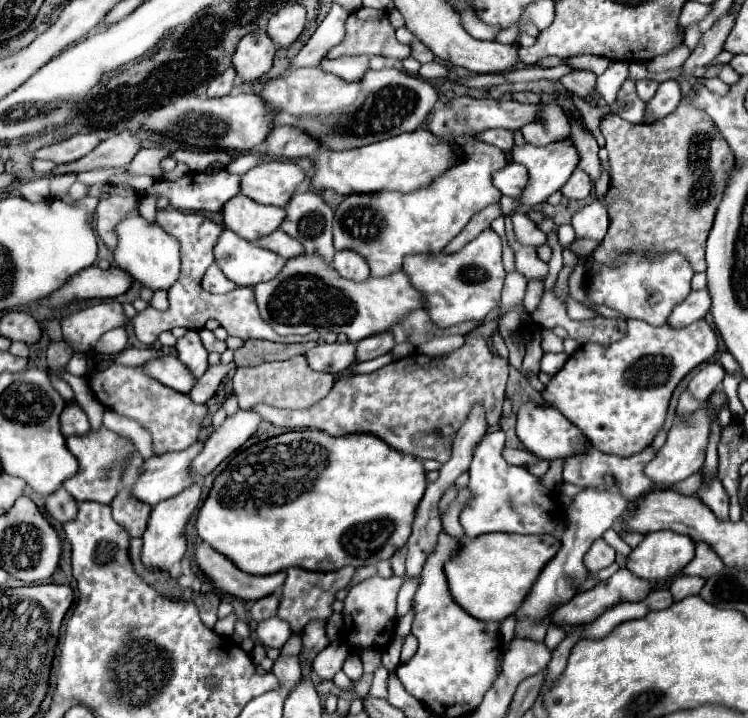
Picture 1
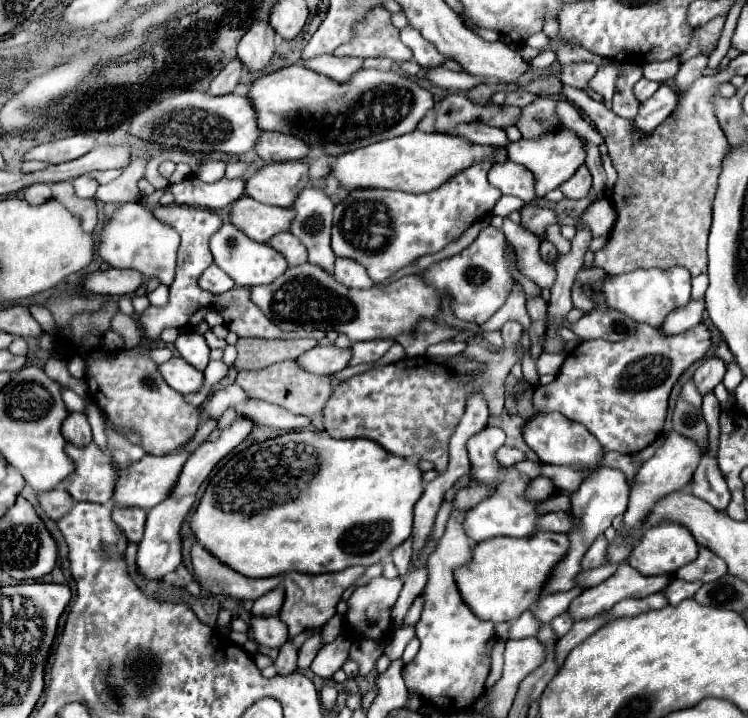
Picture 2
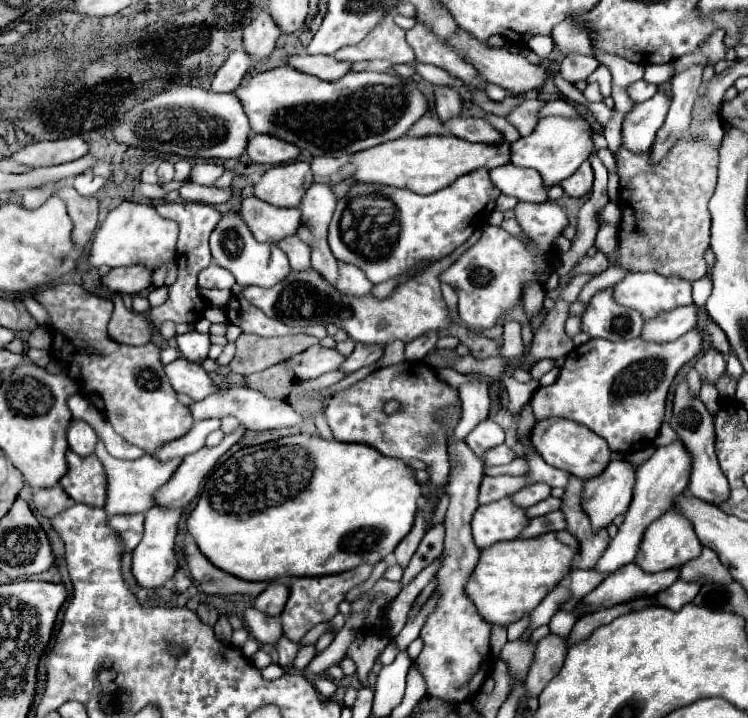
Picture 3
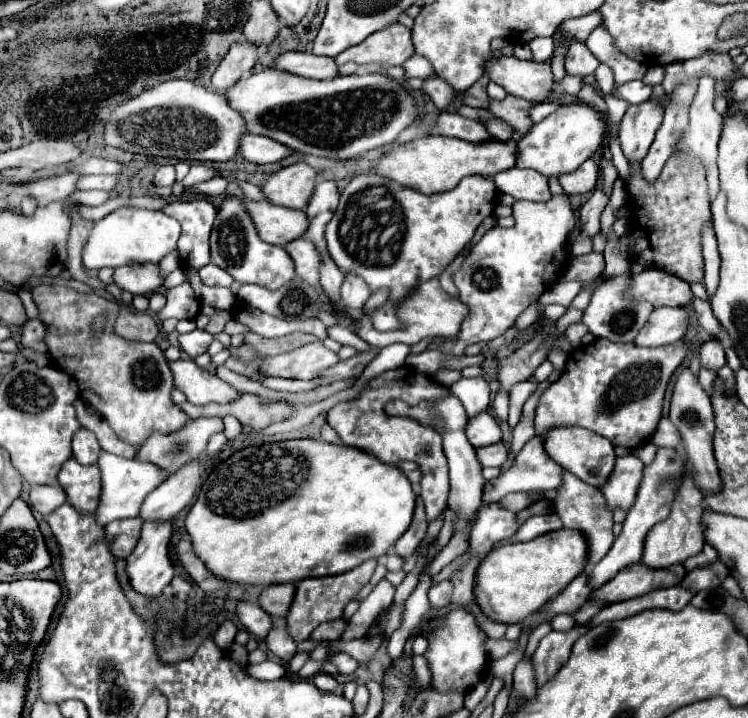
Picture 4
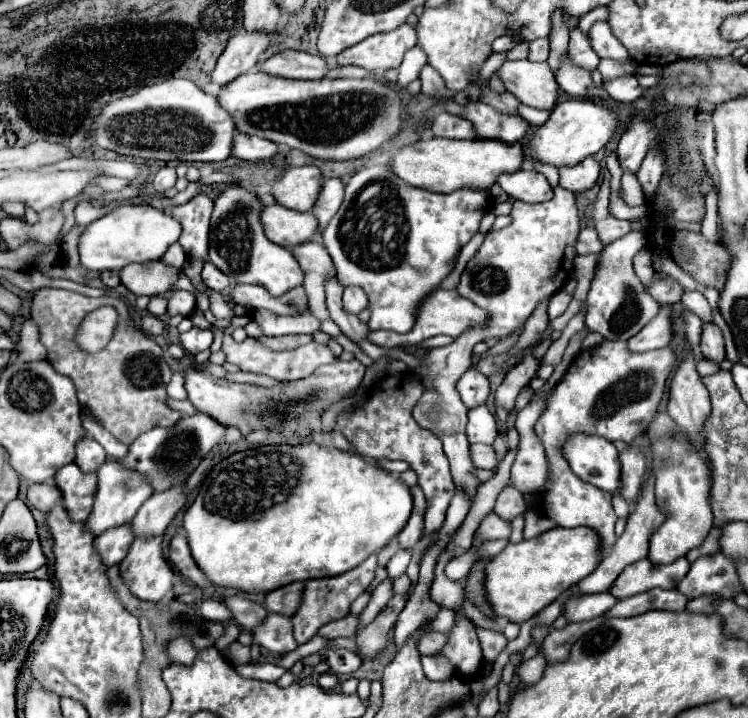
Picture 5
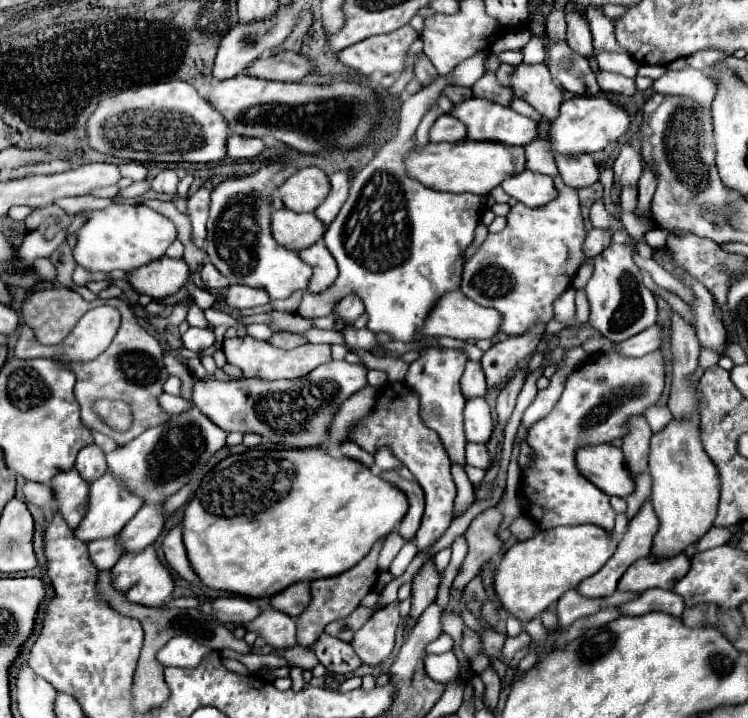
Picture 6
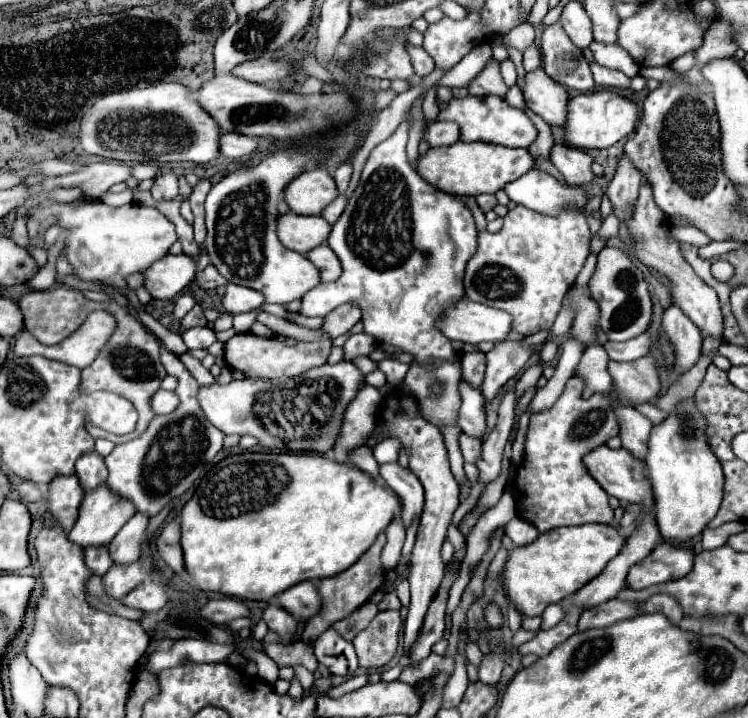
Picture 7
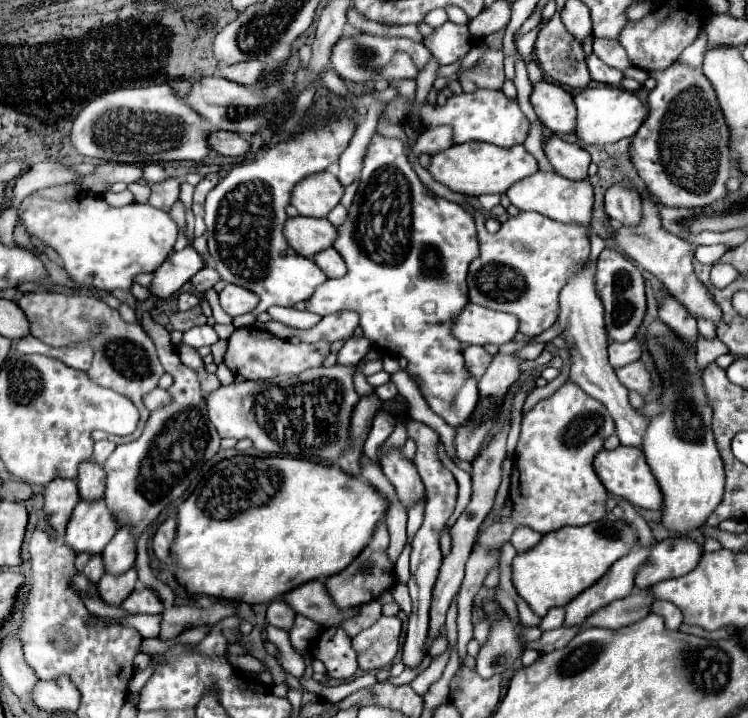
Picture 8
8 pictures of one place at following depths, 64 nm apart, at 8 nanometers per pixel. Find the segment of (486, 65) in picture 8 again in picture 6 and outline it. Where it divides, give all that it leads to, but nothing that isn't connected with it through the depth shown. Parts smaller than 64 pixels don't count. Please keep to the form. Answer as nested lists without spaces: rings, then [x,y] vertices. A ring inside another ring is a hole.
[[[486,72],[486,74],[472,86],[472,90],[474,90],[474,96],[476,96],[476,98],[484,98],[484,100],[496,102],[496,104],[500,104],[500,106],[510,106],[512,98],[514,98],[514,92],[512,92],[512,90],[508,90],[508,88],[504,88],[504,86],[500,86],[500,84],[496,82],[494,72]]]

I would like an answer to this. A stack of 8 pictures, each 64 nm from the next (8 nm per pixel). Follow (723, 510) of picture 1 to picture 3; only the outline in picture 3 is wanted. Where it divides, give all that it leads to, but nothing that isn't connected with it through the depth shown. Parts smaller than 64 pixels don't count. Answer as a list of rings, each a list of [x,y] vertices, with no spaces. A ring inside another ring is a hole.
[[[686,382],[678,384],[676,388],[674,416],[670,420],[670,426],[678,434],[678,438],[684,442],[688,452],[692,454],[694,464],[692,464],[692,474],[690,474],[690,484],[688,484],[690,494],[718,506],[718,502],[724,502],[724,498],[728,498],[728,480],[724,478],[718,466],[718,458],[714,454],[714,418],[708,414],[708,410],[704,408],[700,400],[694,400],[690,396]]]

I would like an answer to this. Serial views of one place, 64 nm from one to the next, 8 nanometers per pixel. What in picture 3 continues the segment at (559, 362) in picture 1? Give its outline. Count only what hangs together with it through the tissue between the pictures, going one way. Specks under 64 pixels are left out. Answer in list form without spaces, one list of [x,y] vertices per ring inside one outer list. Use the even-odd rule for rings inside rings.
[[[544,358],[544,360],[536,362],[536,366],[530,370],[530,374],[532,374],[532,378],[534,378],[534,380],[540,380],[540,378],[542,378],[546,372],[550,372],[552,368],[556,368],[556,362],[554,362],[554,360]]]

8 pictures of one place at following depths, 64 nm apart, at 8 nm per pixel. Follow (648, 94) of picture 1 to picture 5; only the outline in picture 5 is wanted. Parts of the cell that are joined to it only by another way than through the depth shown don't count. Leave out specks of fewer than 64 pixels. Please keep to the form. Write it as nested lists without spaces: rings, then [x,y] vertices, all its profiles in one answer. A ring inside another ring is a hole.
[[[622,76],[622,78],[616,78],[612,82],[608,82],[604,86],[608,90],[608,94],[618,100],[618,102],[634,102],[638,100],[642,94],[644,94],[644,88],[638,84],[636,78],[628,78],[628,76]]]

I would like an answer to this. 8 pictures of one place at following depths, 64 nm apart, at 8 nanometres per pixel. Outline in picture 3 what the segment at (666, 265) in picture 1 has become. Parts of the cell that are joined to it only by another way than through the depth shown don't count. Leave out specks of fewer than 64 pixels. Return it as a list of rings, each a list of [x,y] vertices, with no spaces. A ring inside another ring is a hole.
[[[634,272],[634,274],[626,274],[616,284],[614,300],[620,306],[640,312],[642,318],[648,320],[648,318],[656,318],[656,314],[660,314],[662,310],[674,310],[678,306],[692,304],[692,284],[678,276],[660,276],[656,272]]]

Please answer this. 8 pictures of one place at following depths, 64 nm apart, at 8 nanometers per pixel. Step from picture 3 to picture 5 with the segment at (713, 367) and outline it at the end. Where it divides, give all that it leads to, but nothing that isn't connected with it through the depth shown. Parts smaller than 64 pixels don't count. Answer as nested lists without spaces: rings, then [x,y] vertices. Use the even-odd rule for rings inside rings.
[[[704,324],[702,328],[702,354],[706,360],[722,364],[724,362],[724,338],[716,324]]]

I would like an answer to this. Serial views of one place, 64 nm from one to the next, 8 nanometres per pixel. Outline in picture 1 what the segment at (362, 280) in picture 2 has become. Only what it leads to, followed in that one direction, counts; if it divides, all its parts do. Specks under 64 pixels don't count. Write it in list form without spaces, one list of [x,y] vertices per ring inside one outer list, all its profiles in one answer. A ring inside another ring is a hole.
[[[338,250],[334,254],[334,262],[336,270],[350,280],[366,280],[370,270],[368,270],[368,262],[364,262],[364,258],[360,258],[360,254],[352,254],[350,250]]]

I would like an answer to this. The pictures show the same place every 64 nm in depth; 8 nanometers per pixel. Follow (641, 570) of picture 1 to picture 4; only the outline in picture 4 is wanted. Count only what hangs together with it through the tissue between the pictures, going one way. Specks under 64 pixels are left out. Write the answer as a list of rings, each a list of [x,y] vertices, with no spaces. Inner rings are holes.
[[[686,470],[682,486],[680,486],[680,490],[676,494],[676,500],[672,504],[670,516],[664,522],[658,522],[648,532],[646,542],[644,542],[644,554],[642,554],[640,562],[646,564],[652,570],[660,570],[660,568],[668,568],[672,564],[682,564],[690,556],[696,556],[698,552],[702,552],[702,548],[704,548],[704,536],[702,536],[702,528],[700,528],[702,510],[704,510],[702,494],[694,486],[690,470]]]

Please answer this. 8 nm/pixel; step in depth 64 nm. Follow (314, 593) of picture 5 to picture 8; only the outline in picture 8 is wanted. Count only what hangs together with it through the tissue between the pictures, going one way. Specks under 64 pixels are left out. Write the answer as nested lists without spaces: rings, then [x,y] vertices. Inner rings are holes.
[[[380,522],[370,544],[354,558],[354,562],[348,568],[344,568],[342,572],[338,572],[336,576],[326,578],[324,584],[326,584],[330,598],[334,600],[336,608],[340,608],[340,610],[358,608],[370,600],[376,600],[384,590],[394,586],[394,582],[396,582],[394,566],[386,558],[386,548],[388,548],[388,530],[386,530],[386,524]]]

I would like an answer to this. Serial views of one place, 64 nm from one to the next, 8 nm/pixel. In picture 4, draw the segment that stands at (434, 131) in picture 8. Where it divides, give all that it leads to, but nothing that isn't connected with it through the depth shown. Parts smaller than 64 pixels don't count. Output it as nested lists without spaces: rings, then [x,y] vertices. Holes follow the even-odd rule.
[[[442,112],[438,116],[438,128],[442,136],[452,136],[452,138],[460,138],[466,142],[486,142],[492,140],[490,132],[486,130],[486,126],[478,120],[470,120],[460,116],[458,112]]]

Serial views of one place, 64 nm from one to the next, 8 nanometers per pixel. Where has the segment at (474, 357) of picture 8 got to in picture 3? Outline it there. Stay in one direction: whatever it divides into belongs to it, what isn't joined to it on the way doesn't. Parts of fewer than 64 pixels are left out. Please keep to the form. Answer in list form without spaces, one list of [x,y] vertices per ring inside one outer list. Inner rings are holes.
[[[486,382],[462,384],[458,390],[462,400],[462,418],[456,424],[456,430],[450,438],[452,442],[462,442],[480,420],[488,418],[490,412],[490,394]]]

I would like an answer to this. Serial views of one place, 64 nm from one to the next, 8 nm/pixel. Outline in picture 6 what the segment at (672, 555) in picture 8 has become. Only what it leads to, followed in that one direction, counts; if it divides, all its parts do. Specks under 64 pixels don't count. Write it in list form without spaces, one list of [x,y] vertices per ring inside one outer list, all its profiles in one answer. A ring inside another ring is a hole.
[[[678,554],[670,560],[646,556],[634,562],[618,582],[618,592],[644,592],[648,588],[666,588],[672,590],[680,578],[690,570],[690,558]]]

